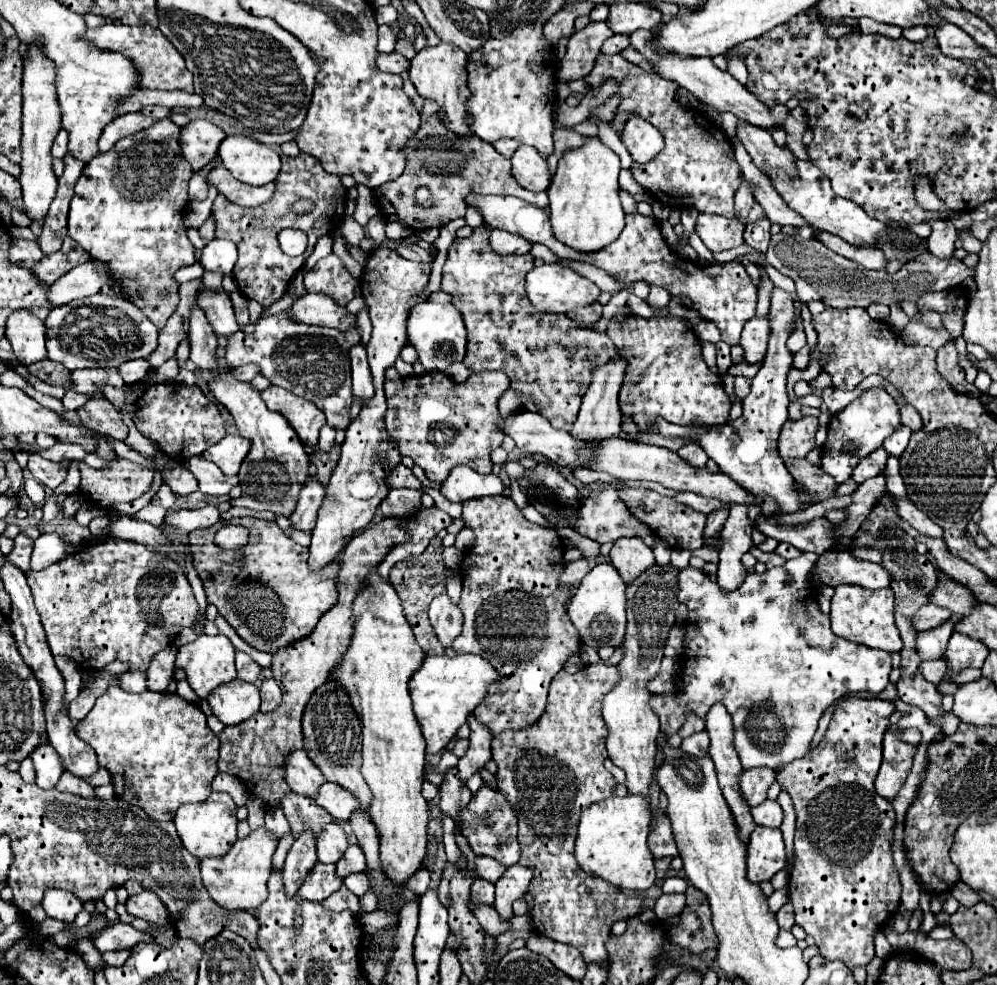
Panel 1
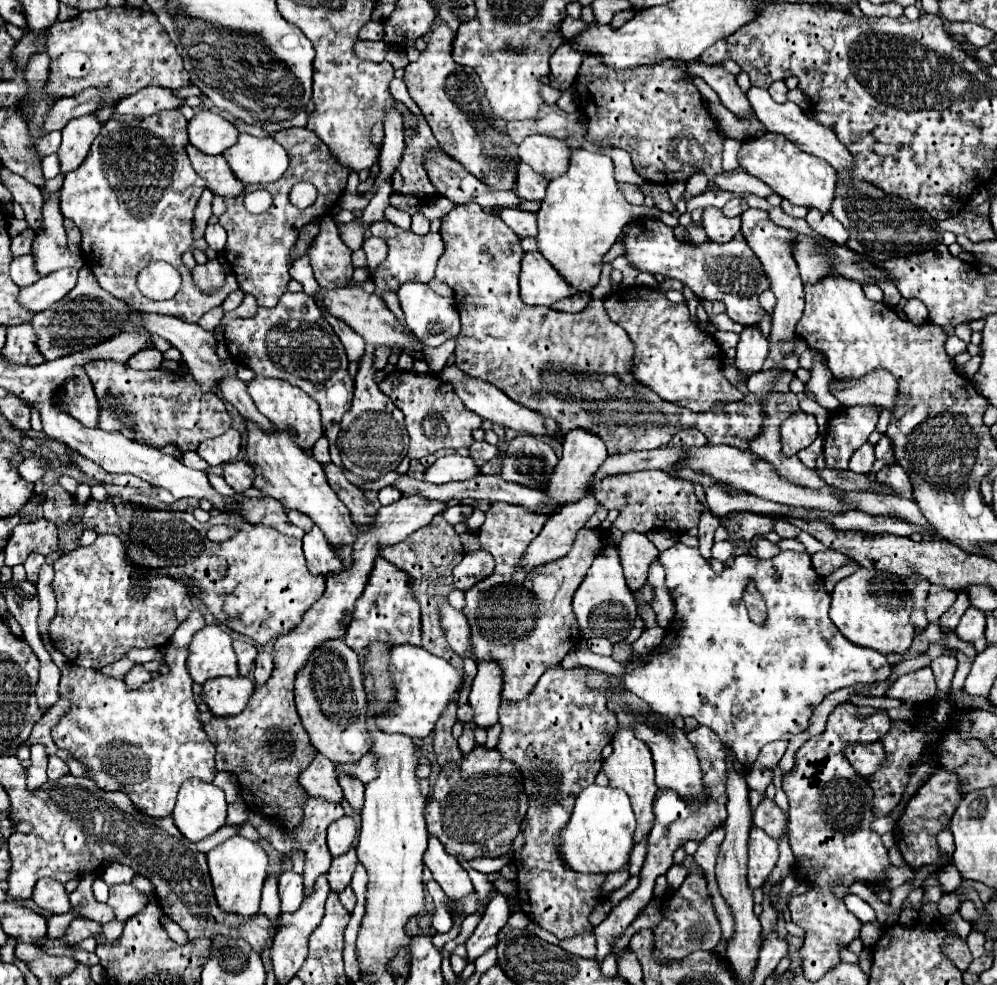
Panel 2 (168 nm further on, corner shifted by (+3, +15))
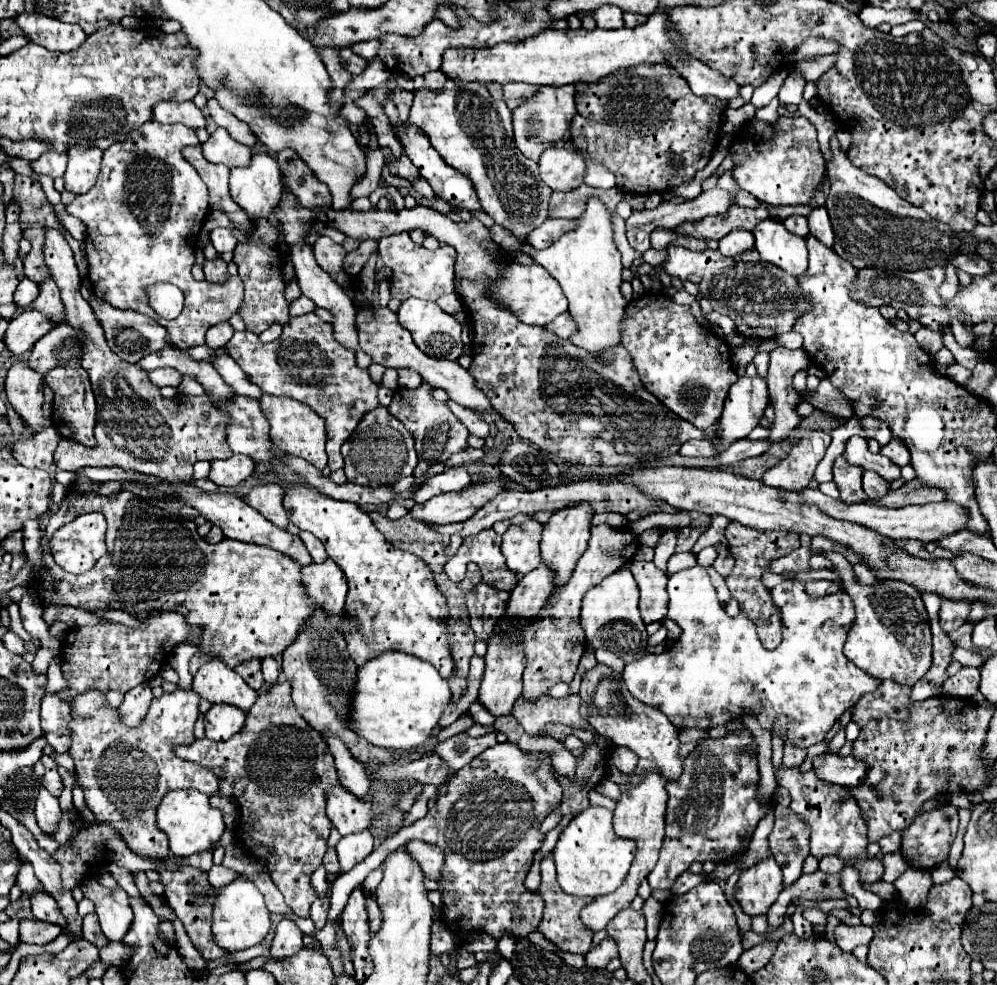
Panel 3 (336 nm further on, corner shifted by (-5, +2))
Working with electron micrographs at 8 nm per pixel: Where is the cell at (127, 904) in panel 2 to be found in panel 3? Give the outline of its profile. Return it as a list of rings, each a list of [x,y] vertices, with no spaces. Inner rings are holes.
[[[86,879],[80,885],[84,897],[94,901],[96,915],[100,919],[102,933],[110,941],[122,941],[128,925],[132,923],[132,909],[128,905],[128,893],[124,889],[102,887],[96,879]]]

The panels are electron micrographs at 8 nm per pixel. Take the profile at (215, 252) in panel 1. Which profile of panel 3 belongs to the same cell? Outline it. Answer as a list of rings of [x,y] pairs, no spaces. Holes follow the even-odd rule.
[[[214,229],[210,233],[210,241],[220,255],[226,251],[234,251],[234,247],[238,245],[238,239],[230,233],[230,229]]]

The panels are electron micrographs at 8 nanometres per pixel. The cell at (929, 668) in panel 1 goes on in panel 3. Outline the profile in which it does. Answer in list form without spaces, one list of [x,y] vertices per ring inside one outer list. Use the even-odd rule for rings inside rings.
[[[962,667],[956,675],[944,681],[944,695],[948,697],[972,697],[978,693],[980,687],[980,669],[976,667]]]

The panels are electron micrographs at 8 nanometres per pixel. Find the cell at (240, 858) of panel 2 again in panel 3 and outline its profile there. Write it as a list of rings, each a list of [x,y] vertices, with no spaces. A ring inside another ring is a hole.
[[[238,875],[236,881],[222,887],[220,897],[214,903],[212,935],[216,945],[222,947],[224,951],[242,951],[262,943],[268,933],[270,933],[270,917],[268,917],[268,909],[264,905],[262,893],[250,879],[246,879],[244,875]]]

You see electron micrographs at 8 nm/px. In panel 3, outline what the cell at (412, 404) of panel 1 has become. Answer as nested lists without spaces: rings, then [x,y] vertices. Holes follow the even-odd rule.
[[[426,381],[418,389],[406,389],[406,387],[396,389],[388,411],[400,423],[404,423],[404,427],[414,437],[414,449],[418,453],[418,465],[414,469],[414,477],[422,477],[430,465],[446,461],[450,455],[466,449],[468,445],[466,443],[468,429],[458,421],[458,417],[448,409],[446,403],[440,403],[432,397],[432,385],[428,385]]]

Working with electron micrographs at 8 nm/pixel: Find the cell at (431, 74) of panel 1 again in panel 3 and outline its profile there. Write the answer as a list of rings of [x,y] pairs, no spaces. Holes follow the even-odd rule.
[[[448,79],[442,93],[432,93],[428,89],[414,93],[408,121],[424,129],[440,157],[474,183],[482,211],[488,213],[494,223],[518,237],[518,241],[528,243],[528,233],[548,219],[552,191],[542,183],[538,165],[516,149],[512,113],[506,103],[494,101],[480,83],[468,83],[462,91]]]

